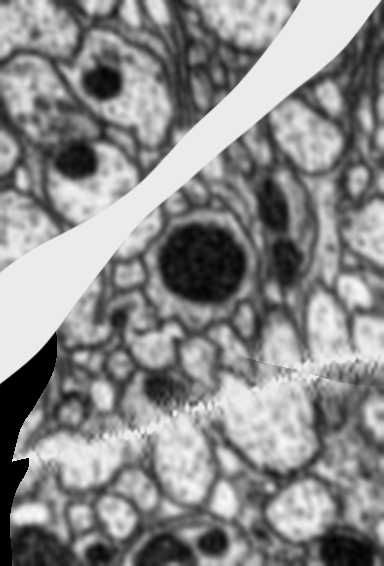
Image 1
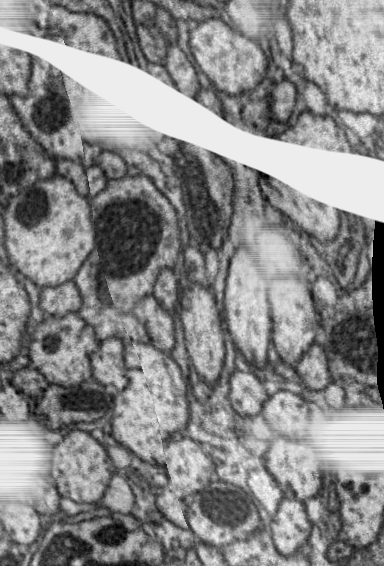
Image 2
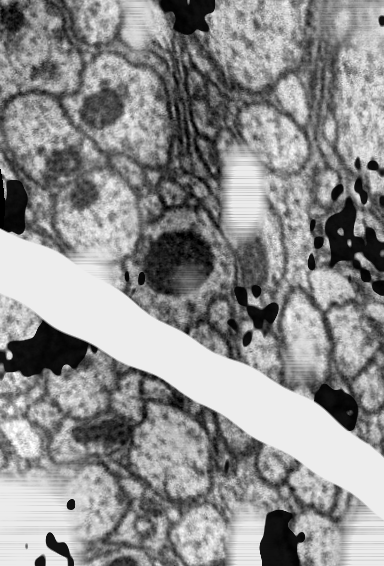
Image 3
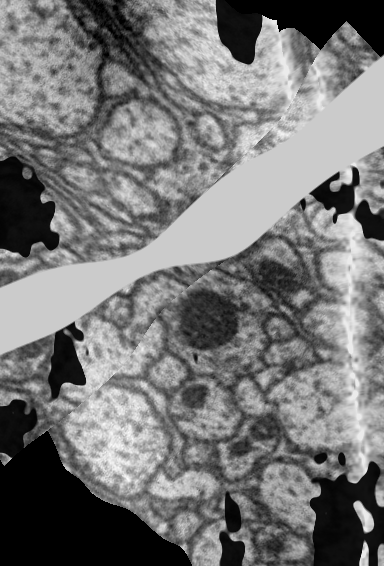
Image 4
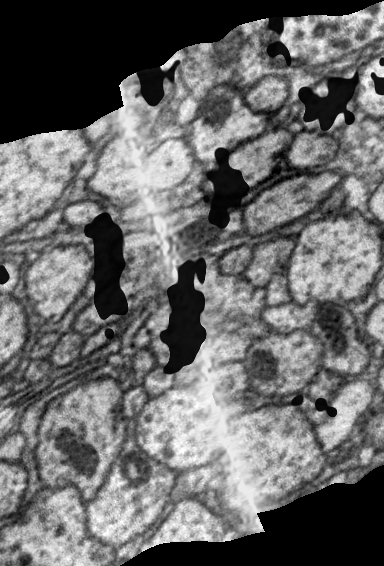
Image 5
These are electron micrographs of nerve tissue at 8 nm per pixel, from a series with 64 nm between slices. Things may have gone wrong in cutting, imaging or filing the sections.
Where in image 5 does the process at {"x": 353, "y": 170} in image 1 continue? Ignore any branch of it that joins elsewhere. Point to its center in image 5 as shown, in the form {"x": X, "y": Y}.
{"x": 80, "y": 214}

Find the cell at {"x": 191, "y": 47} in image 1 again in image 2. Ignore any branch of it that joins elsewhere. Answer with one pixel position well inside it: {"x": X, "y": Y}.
{"x": 144, "y": 12}

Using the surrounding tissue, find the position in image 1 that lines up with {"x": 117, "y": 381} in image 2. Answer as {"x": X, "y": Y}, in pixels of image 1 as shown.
{"x": 205, "y": 379}

